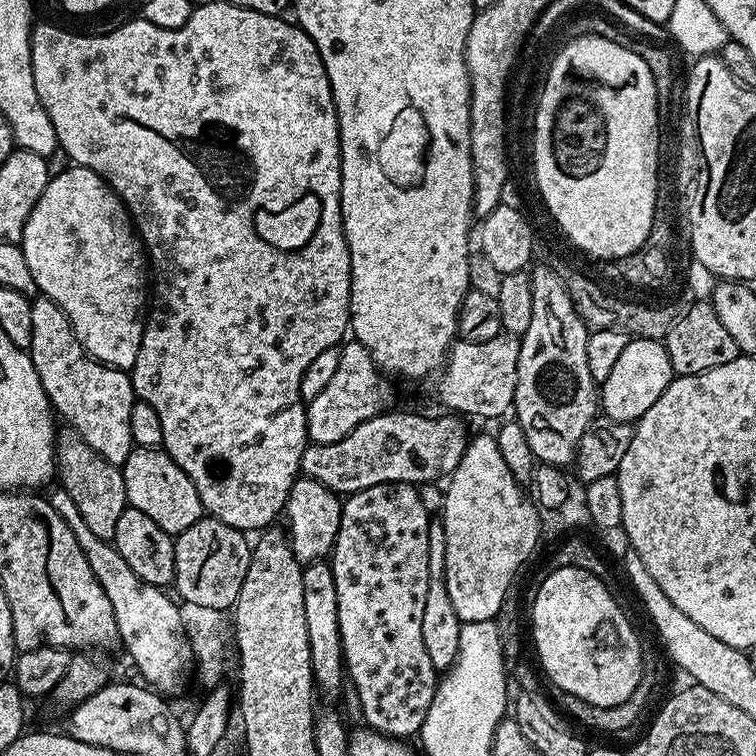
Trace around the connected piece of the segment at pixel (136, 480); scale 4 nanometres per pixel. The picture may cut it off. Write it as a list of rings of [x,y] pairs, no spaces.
[[[133,447],[122,471],[129,505],[142,510],[142,514],[147,514],[154,522],[158,522],[158,526],[162,526],[162,530],[169,532],[173,538],[179,536],[182,530],[194,526],[194,522],[205,515],[194,482],[190,482],[188,475],[160,448]]]

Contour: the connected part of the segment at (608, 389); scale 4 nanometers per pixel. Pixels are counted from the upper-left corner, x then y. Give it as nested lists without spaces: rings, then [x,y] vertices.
[[[629,339],[626,350],[618,357],[614,371],[606,378],[604,384],[598,388],[598,404],[603,415],[612,420],[632,424],[640,419],[654,402],[666,390],[666,386],[674,378],[668,352],[659,340]]]

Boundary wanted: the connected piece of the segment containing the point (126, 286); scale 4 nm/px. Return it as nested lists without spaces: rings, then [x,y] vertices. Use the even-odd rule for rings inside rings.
[[[80,165],[71,166],[69,169],[49,179],[44,196],[38,198],[34,210],[24,227],[24,238],[19,243],[20,249],[26,254],[26,263],[30,266],[30,274],[34,274],[34,282],[37,289],[43,295],[57,304],[64,311],[78,342],[88,351],[90,356],[95,360],[101,360],[102,363],[108,364],[112,368],[123,368],[131,370],[134,362],[138,358],[138,350],[142,346],[142,334],[144,333],[144,322],[146,319],[146,305],[150,300],[149,273],[146,271],[146,253],[144,245],[140,243],[139,235],[133,225],[132,218],[128,214],[128,209],[124,207],[119,196],[108,187],[108,183],[97,175],[96,172]]]

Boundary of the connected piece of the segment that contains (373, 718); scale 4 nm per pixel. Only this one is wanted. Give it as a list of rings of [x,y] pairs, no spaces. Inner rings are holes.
[[[379,484],[351,493],[343,501],[336,541],[330,553],[334,590],[338,590],[338,626],[344,666],[360,699],[360,716],[367,727],[384,736],[415,737],[430,702],[434,702],[438,673],[422,642],[422,609],[426,606],[428,522],[430,513],[414,484]]]

